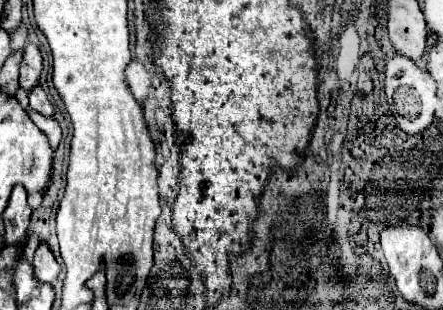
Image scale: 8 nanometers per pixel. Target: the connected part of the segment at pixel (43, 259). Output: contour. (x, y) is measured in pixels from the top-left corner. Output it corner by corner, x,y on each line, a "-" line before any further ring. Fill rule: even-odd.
41,243
37,247
35,257
33,257
33,271
35,271
35,277
39,279
39,283
51,283
53,279
57,279
61,267
55,261
55,255
47,247
47,243

